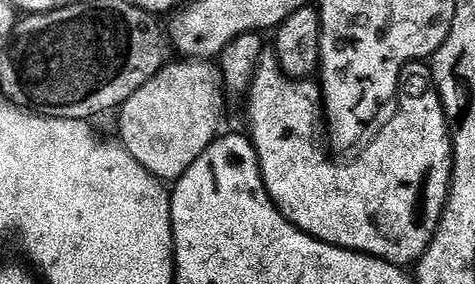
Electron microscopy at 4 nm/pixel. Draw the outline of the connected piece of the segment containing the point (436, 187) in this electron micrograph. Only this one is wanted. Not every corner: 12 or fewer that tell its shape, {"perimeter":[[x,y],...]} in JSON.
{"perimeter":[[263,52],[248,136],[274,206],[329,245],[410,267],[454,162],[438,93],[396,93],[351,165],[314,138],[319,82]]}

